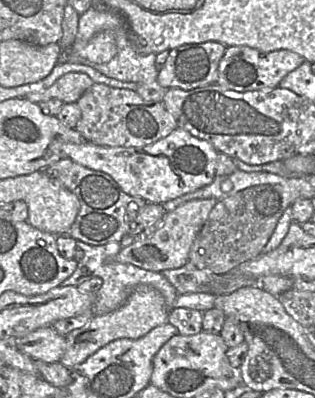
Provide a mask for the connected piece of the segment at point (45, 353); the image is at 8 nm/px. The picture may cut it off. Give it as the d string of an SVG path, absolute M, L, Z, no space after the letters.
M46 326L17 338L17 346L34 360L53 363L60 361L66 350L66 341L54 327Z

